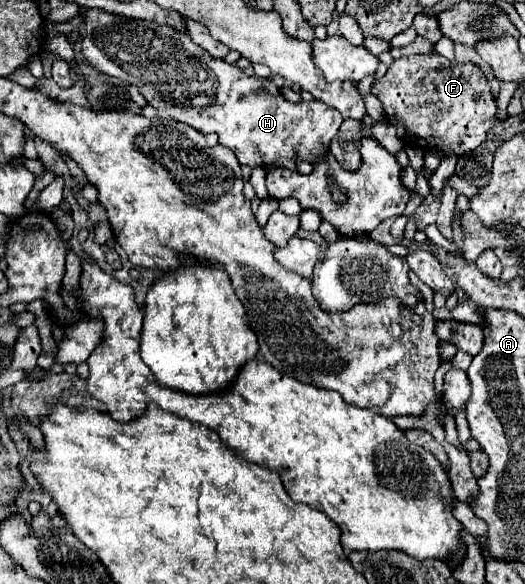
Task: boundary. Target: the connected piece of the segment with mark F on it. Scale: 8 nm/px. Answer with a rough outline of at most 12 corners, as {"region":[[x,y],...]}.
{"region":[[439,53],[373,83],[399,139],[477,149],[501,123],[481,69]]}

